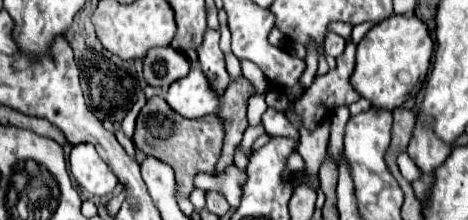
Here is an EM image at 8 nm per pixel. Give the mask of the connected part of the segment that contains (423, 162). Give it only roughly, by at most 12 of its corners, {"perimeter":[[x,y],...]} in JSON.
{"perimeter":[[416,117],[408,145],[410,159],[422,169],[412,187],[422,201],[432,173],[452,147],[432,131],[434,119]]}

